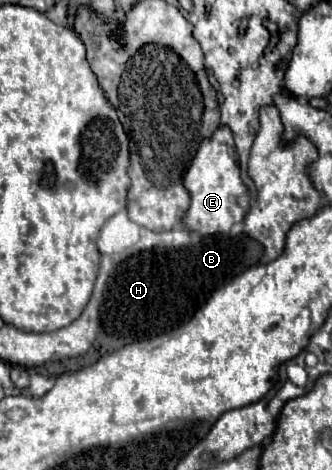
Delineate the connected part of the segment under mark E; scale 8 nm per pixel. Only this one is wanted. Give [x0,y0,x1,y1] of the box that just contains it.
[183,126,251,234]

